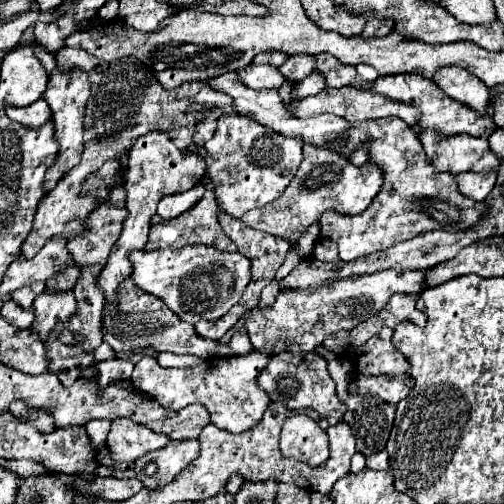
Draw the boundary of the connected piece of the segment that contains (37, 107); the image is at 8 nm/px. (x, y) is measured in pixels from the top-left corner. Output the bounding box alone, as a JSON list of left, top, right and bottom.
[6,99,52,129]

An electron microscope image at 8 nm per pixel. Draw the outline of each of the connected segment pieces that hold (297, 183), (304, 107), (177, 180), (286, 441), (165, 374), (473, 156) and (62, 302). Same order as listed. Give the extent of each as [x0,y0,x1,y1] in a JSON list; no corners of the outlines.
[[244,143,382,243],[292,87,420,127],[98,131,206,299],[280,415,328,467],[132,353,270,433],[418,129,500,175],[32,291,76,339]]

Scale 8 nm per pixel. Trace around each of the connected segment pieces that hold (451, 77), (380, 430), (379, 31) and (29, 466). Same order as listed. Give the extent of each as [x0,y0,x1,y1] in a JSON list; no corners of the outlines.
[[434,67,492,113],[344,395,394,455],[362,17,394,37],[8,461,50,477]]

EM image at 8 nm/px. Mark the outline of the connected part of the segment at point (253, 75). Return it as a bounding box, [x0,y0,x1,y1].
[238,63,286,89]

